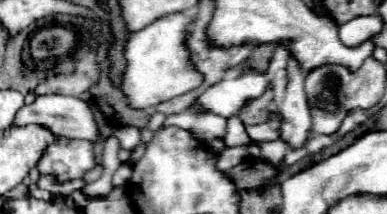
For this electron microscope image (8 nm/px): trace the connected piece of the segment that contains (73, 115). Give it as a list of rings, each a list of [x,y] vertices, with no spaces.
[[[42,95],[32,105],[24,105],[16,117],[16,127],[40,125],[54,135],[68,139],[96,141],[98,127],[86,101],[66,95]]]

